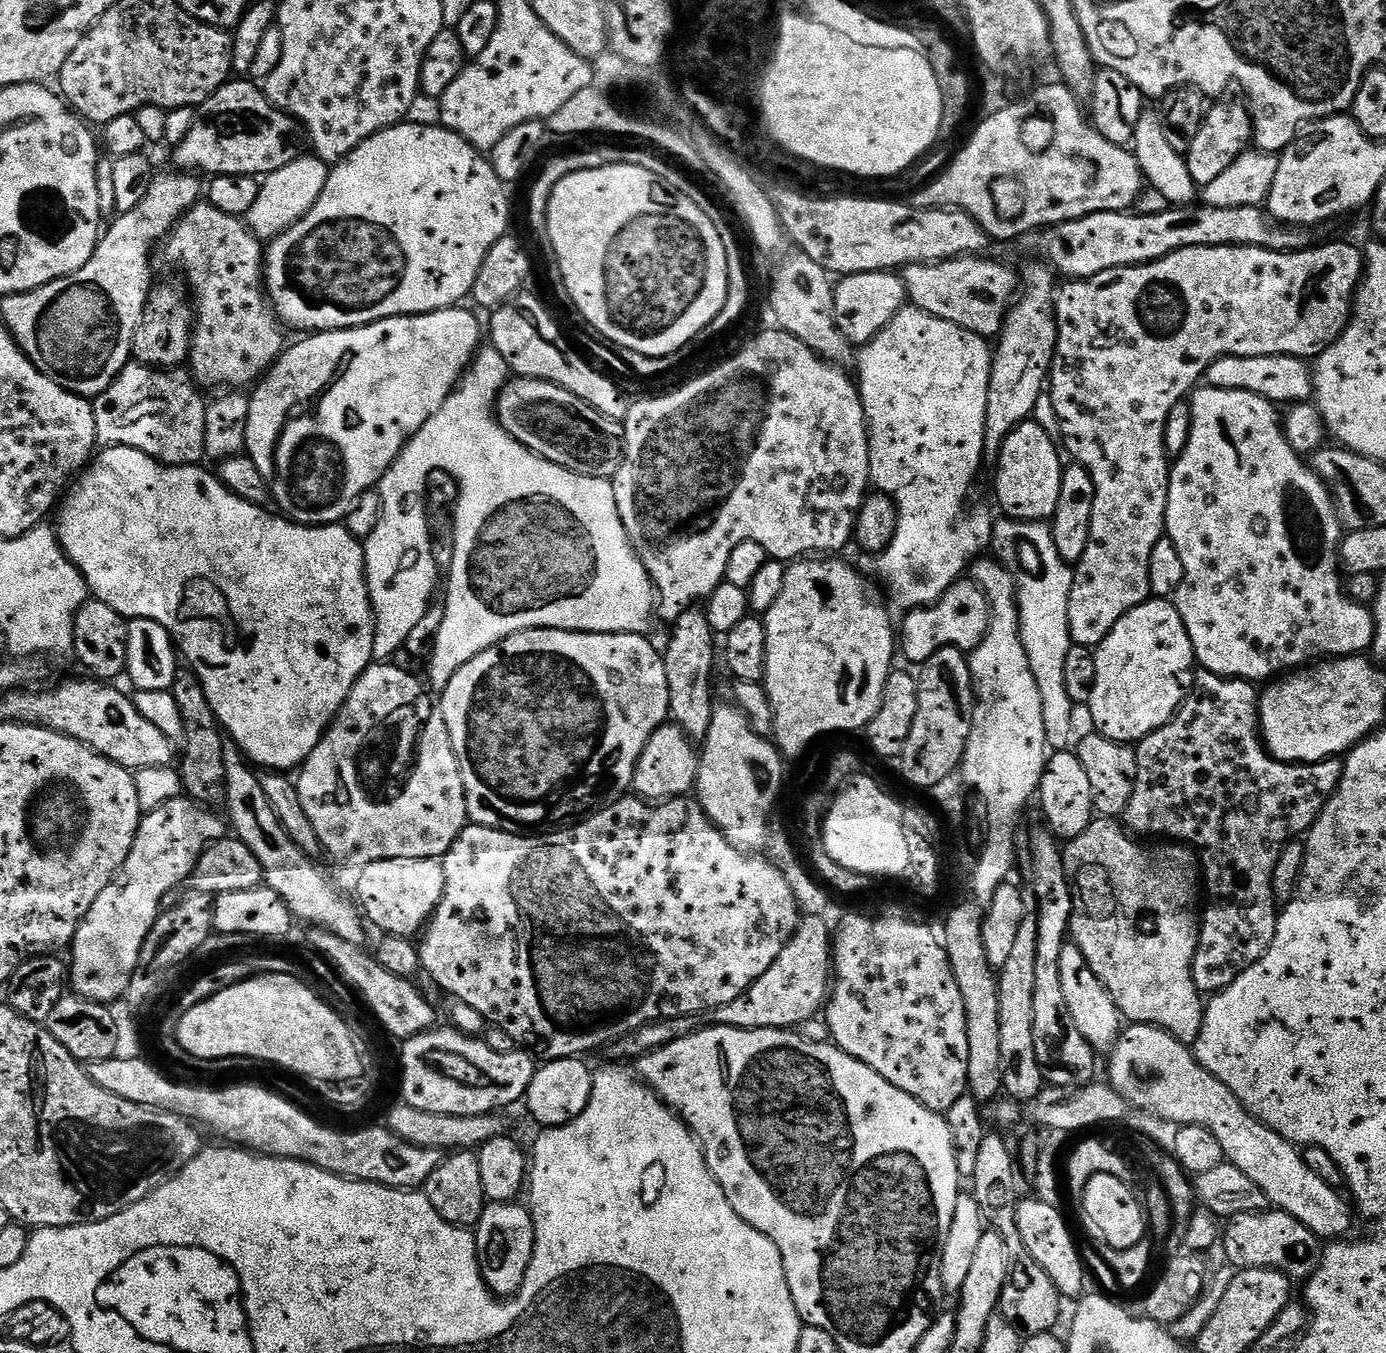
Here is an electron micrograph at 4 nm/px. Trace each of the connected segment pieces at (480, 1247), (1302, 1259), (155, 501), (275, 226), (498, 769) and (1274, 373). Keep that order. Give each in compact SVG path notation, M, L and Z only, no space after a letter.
M520 1202L489 1203L476 1224L474 1235L480 1277L483 1278L488 1291L497 1298L515 1296L524 1284L526 1270L534 1254L536 1231L531 1211L525 1205L523 1208Z
M1265 1210L1238 1214L1231 1217L1222 1228L1222 1249L1229 1265L1237 1270L1246 1268L1274 1268L1288 1275L1293 1282L1307 1281L1320 1265L1322 1241L1298 1218L1279 1210Z
M105 447L103 450L95 453L94 459L89 463L88 467L83 472L75 477L74 483L65 491L59 505L58 511L54 516L54 527L56 536L60 540L60 549L70 558L70 562L74 562L74 566L78 566L78 570L84 575L84 580L88 583L89 593L95 599L106 602L106 606L114 606L114 610L118 610L118 614L122 614L125 618L135 618L137 620L153 620L162 625L165 630L172 635L172 639L178 649L179 655L184 656L187 663L190 665L197 678L202 682L202 686L206 690L206 698L210 702L210 706L214 710L216 719L220 721L220 727L225 733L240 747L240 751L253 765L259 766L264 770L293 770L299 769L303 765L304 760L314 750L314 746L318 746L318 742L324 736L324 731L328 725L336 719L336 715L340 713L341 706L346 702L346 698L350 694L350 690L356 684L356 679L368 669L368 665L374 660L374 638L376 637L376 616L372 612L372 599L368 593L368 576L364 573L364 545L361 537L356 537L350 529L344 528L343 523L338 524L296 524L293 520L288 519L283 514L277 514L275 511L267 512L267 507L251 504L242 498L238 498L224 483L220 480L219 475L210 473L204 469L204 466L183 466L183 467L167 467L157 461L154 457L147 456L140 449L127 447Z
M315 154L299 156L290 166L282 166L282 170L274 170L263 177L258 198L254 206L250 206L246 217L248 228L262 242L271 242L281 236L294 222L298 222L318 202L322 190L326 190L330 164Z
M531 628L506 637L493 648L470 658L466 666L457 670L454 678L450 678L450 682L442 689L438 703L444 715L446 730L450 730L454 754L458 758L468 803L468 819L471 823L497 828L503 832L528 834L545 826L560 826L599 812L614 801L629 795L634 770L638 766L646 742L656 733L656 729L669 719L664 658L661 649L656 649L648 638L647 635L635 632L567 632L561 628Z
M1227 356L1221 360L1215 360L1208 367L1206 380L1213 388L1253 392L1277 406L1308 402L1314 396L1314 372L1309 361L1299 360L1293 356L1263 356L1262 358Z

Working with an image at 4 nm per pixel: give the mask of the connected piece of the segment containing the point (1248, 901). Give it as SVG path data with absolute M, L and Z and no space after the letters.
M1197 671L1196 683L1191 692L1185 698L1184 703L1176 711L1176 715L1166 726L1154 730L1146 739L1135 745L1138 758L1138 774L1134 782L1134 794L1130 798L1130 806L1126 806L1122 820L1129 833L1140 836L1169 836L1169 841L1179 842L1184 846L1191 846L1198 853L1198 862L1202 867L1202 884L1206 889L1206 903L1202 908L1202 923L1200 926L1200 944L1194 954L1194 982L1196 989L1202 994L1215 994L1230 986L1240 975L1254 962L1258 962L1266 954L1266 950L1272 945L1272 939L1276 933L1276 917L1278 905L1272 879L1274 878L1274 866L1278 866L1278 858L1282 854L1284 845L1303 837L1316 825L1316 819L1320 817L1320 811L1328 804L1328 799L1336 793L1336 787L1344 773L1344 760L1329 758L1320 761L1319 764L1294 764L1277 760L1268 751L1260 731L1260 698L1255 683L1247 680L1234 680L1227 676L1215 676L1212 672Z

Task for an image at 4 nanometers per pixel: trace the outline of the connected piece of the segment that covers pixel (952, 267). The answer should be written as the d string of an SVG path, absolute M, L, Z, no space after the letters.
M983 255L956 256L952 260L939 260L937 264L906 264L902 269L902 279L906 289L907 299L911 307L921 308L934 318L942 318L946 322L954 322L966 330L985 338L999 337L1012 307L1018 296L1018 276L1004 264L996 260L984 260Z

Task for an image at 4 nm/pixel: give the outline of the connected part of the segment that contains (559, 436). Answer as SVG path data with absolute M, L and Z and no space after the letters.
M525 376L509 379L496 398L494 415L506 430L506 434L513 436L522 446L526 446L536 456L541 456L543 460L554 462L574 474L611 480L618 474L624 461L623 423L594 410L594 406L582 402L582 398L578 398L578 394L570 394L570 390L557 384L551 384L545 380L531 380Z

